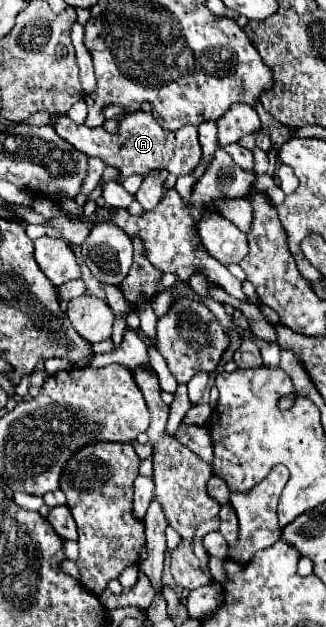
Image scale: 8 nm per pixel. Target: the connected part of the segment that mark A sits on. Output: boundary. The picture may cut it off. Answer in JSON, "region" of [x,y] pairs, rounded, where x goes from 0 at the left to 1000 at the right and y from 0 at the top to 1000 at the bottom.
{"region":[[[417,177],[387,183],[362,196],[368,219],[337,215],[331,209],[319,209],[319,203],[276,206],[264,199],[233,199],[202,183],[172,183],[166,203],[172,203],[172,212],[184,212],[209,228],[221,228],[233,238],[264,244],[270,250],[307,250],[325,263],[356,263],[368,270],[368,285],[362,285],[368,292],[380,289],[380,282],[399,282],[408,278],[451,281],[460,270],[509,270],[528,279],[583,279],[620,254],[595,199],[564,199],[546,209],[515,209],[491,203],[491,196],[472,190],[466,180],[448,180],[448,177]]]}

